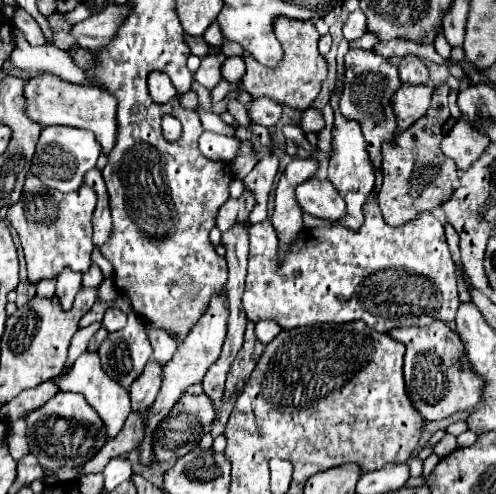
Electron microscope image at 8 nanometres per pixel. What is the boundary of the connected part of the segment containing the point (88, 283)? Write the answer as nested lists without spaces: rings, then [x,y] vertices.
[[[92,264],[90,272],[82,276],[82,288],[96,288],[102,280],[104,280],[104,276],[102,276],[100,268],[96,264]]]

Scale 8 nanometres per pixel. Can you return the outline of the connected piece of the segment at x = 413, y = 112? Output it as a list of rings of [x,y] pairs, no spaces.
[[[402,84],[402,88],[392,98],[392,108],[398,120],[398,132],[408,130],[416,120],[420,120],[420,116],[424,116],[424,112],[428,112],[432,92],[434,92],[432,84],[424,86]]]

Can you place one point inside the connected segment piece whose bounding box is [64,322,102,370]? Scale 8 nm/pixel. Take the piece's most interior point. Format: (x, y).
(79, 343)

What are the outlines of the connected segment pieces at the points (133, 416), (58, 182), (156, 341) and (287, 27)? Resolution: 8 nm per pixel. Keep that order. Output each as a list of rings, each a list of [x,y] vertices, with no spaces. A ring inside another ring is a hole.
[[[130,412],[128,420],[126,420],[126,424],[122,428],[122,432],[116,438],[108,440],[104,444],[104,448],[100,448],[100,452],[90,462],[84,464],[84,472],[100,472],[108,464],[110,458],[122,456],[122,454],[126,454],[130,450],[136,450],[138,444],[140,444],[140,440],[142,440],[142,434],[144,434],[142,432],[142,416],[144,414]]]
[[[46,126],[40,134],[40,140],[36,144],[34,160],[30,172],[36,174],[40,182],[44,182],[48,188],[60,190],[60,192],[74,192],[82,186],[84,174],[92,168],[96,168],[96,160],[100,156],[100,146],[92,132],[78,130],[78,128],[62,128],[62,126]]]
[[[146,326],[146,332],[148,332],[148,338],[150,338],[150,344],[154,348],[154,354],[152,354],[152,360],[156,360],[158,364],[166,364],[172,354],[176,352],[178,348],[178,342],[164,330],[152,330]]]
[[[278,18],[274,24],[274,32],[278,36],[278,42],[284,48],[284,58],[280,66],[274,68],[264,68],[258,64],[252,56],[244,56],[246,62],[246,74],[242,76],[242,88],[252,96],[266,96],[272,98],[274,102],[300,110],[304,112],[310,108],[314,98],[320,94],[322,82],[326,80],[326,60],[318,52],[318,38],[320,34],[316,32],[312,22],[302,22],[302,20],[290,20],[290,18]]]

